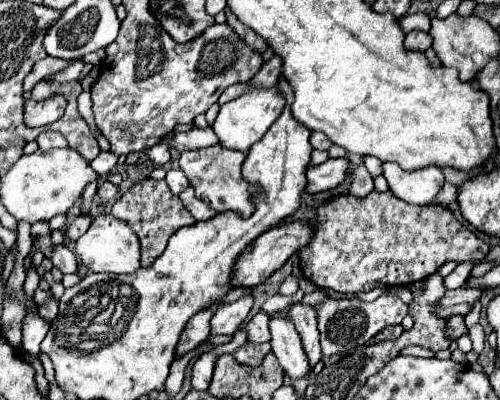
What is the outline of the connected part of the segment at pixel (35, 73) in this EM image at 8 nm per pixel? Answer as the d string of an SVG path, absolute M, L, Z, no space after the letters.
M45 57L45 59L37 61L35 67L33 67L33 71L27 75L27 85L23 85L23 89L31 91L37 81L45 79L47 75L59 73L59 69L65 69L67 65L69 65L69 61L65 61L65 59L51 59L51 57Z

